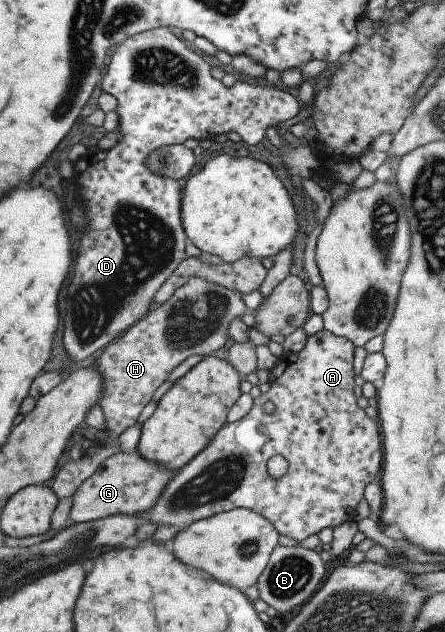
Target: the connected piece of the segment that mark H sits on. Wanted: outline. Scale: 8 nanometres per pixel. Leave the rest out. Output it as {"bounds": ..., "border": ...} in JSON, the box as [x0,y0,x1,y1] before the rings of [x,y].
{"bounds":[50,277,247,500],"border":[[[193,277],[183,286],[176,288],[173,294],[159,308],[151,310],[134,322],[116,342],[110,342],[102,349],[96,360],[96,368],[101,377],[101,394],[98,400],[103,413],[104,430],[107,439],[99,443],[101,452],[91,453],[77,460],[67,462],[55,472],[50,480],[50,489],[57,500],[70,498],[74,490],[103,462],[107,457],[116,455],[120,450],[117,437],[133,423],[145,404],[151,400],[155,388],[187,356],[198,354],[207,356],[221,348],[228,334],[229,323],[241,317],[247,308],[241,299],[241,293]]]}

